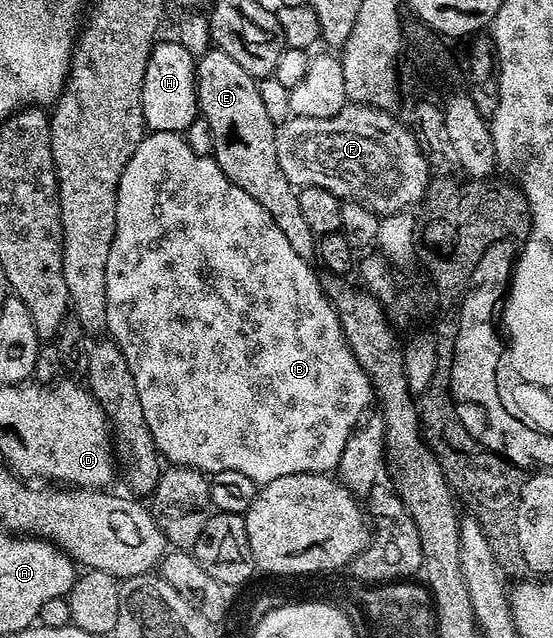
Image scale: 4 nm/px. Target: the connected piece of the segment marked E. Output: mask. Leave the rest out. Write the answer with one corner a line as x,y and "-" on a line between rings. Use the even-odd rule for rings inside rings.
217,47
207,49
197,58
196,72
198,74
198,112
208,121
208,127
211,128
210,147
214,162
218,164
220,171
224,171
224,175
228,175
232,183
236,183
236,187
240,187
240,191
252,195
252,199
256,199
256,203
260,203
264,211
272,215
276,227
284,231
284,239
288,239
288,244
292,247
292,251
296,251
296,255
307,259
313,258
316,253
316,235
312,227
308,227
308,222
304,220
304,215
300,211
298,189
288,179
288,175
280,171
280,159
276,159
278,131
272,119
268,119
266,108
260,99
258,81
252,75
248,75
248,71
244,71
244,67
236,63
236,59
224,55
224,51
220,51

